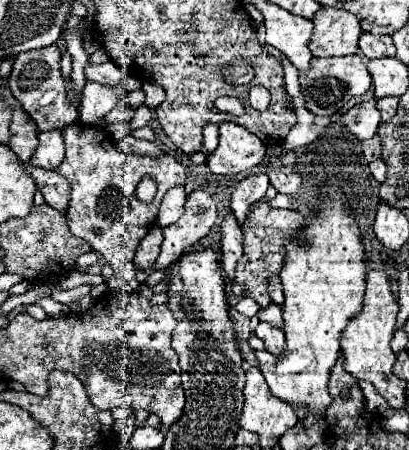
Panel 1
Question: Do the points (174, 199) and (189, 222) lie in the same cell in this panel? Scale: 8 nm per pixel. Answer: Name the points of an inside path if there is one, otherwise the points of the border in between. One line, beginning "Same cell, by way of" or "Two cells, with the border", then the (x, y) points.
Two cells, with the border (162, 228), (167, 227), (172, 223), (176, 223), (176, 221), (180, 219), (184, 212), (187, 197)

